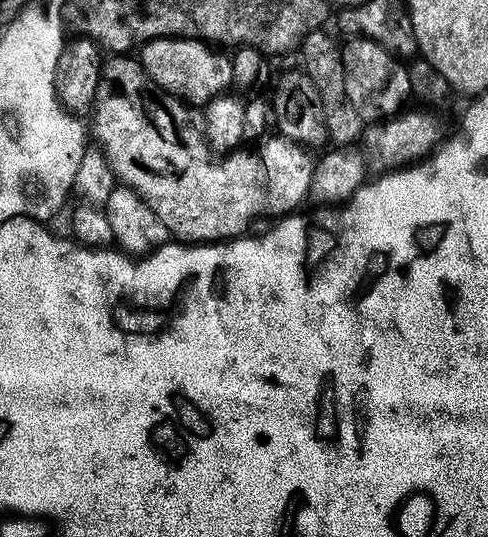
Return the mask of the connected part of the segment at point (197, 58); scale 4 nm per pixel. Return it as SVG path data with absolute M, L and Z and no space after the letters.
M152 39L140 48L139 62L149 79L167 94L176 95L190 105L208 105L212 99L226 94L232 88L229 86L235 83L232 58L217 51L220 50L214 49L204 39Z

